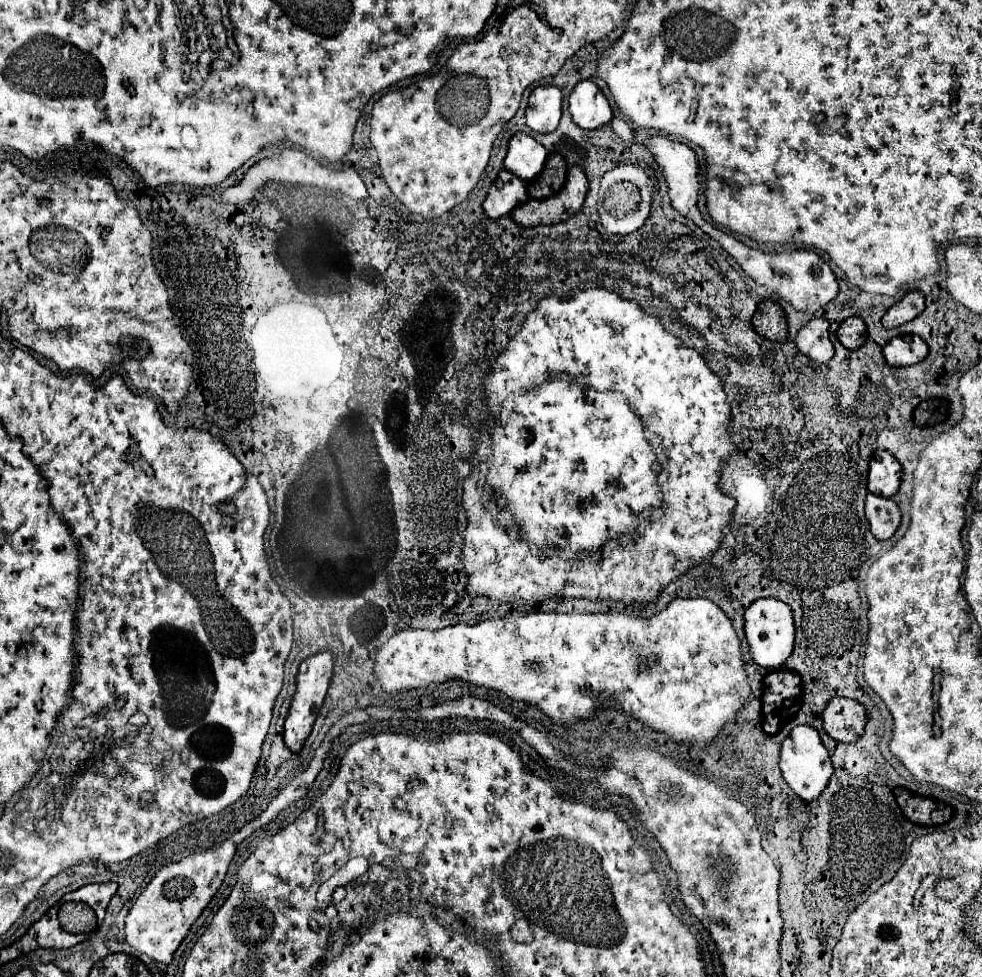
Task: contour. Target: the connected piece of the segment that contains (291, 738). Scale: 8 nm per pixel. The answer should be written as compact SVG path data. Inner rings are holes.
M329 652L313 654L301 662L299 674L297 674L297 692L293 696L289 716L285 720L285 732L283 732L285 746L289 746L291 752L299 752L303 742L307 740L307 736L315 724L315 718L319 714L319 708L323 706L323 700L325 700L325 694L327 694L327 688L331 682L331 674L333 674L333 658Z

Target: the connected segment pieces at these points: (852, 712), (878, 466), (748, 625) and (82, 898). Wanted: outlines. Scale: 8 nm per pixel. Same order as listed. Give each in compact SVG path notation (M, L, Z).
M835 698L823 710L823 726L837 742L855 742L867 724L867 710L857 700Z
M877 450L869 462L869 492L891 498L901 486L901 464L885 450Z
M761 598L753 602L745 612L745 636L753 654L753 660L765 668L781 668L795 646L795 626L791 608L777 598Z
M105 882L105 884L87 884L75 892L69 892L63 900L73 900L73 902L83 902L89 904L95 912L97 912L97 920L99 924L103 922L105 916L105 908L109 904L109 900L113 898L113 894L117 892L117 884L115 882Z

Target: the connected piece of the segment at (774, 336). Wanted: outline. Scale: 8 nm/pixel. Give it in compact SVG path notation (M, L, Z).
M761 302L755 316L753 328L771 342L785 342L787 340L787 320L785 312L777 302Z

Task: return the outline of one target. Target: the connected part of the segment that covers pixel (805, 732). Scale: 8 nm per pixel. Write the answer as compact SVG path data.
M797 726L793 728L793 732L785 738L783 748L781 748L781 772L785 782L793 788L793 792L797 796L801 796L803 800L815 800L827 786L831 774L833 774L833 764L829 758L827 748L823 746L819 732L813 726Z

